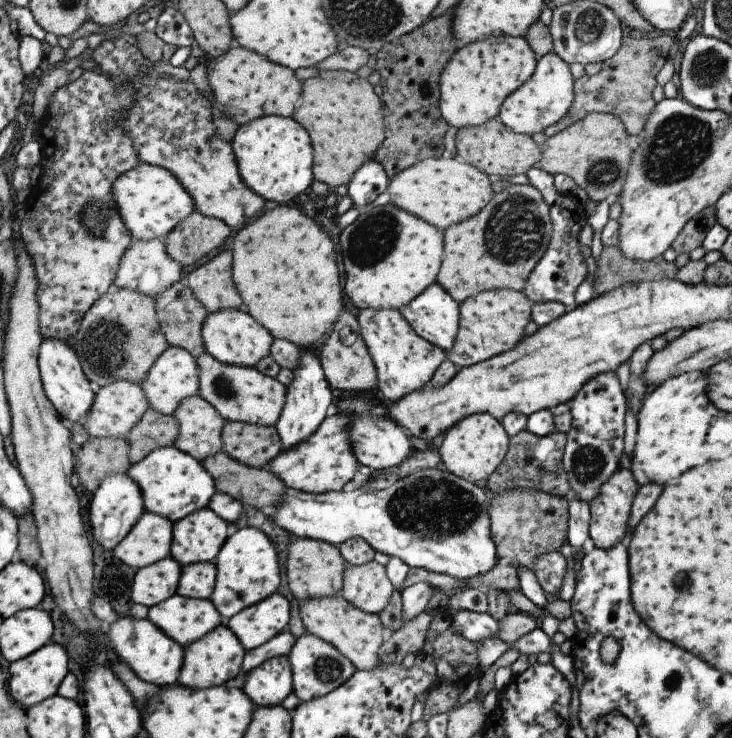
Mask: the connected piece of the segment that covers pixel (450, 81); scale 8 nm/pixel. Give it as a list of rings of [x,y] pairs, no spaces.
[[[495,35],[461,45],[443,65],[438,78],[438,109],[441,118],[454,129],[479,126],[490,118],[495,119],[503,99],[530,77],[536,60],[535,53],[523,37]]]

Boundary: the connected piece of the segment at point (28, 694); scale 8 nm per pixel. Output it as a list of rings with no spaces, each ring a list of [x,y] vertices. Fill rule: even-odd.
[[[47,644],[34,650],[26,657],[7,664],[7,688],[15,702],[21,704],[21,708],[30,708],[39,704],[42,700],[53,696],[57,687],[67,671],[67,656],[65,650],[58,644]]]

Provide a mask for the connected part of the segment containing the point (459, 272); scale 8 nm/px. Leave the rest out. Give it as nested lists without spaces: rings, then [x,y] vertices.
[[[510,184],[491,195],[478,213],[442,229],[442,257],[435,282],[460,303],[472,294],[513,289],[522,292],[526,278],[547,248],[552,224],[548,204],[531,185]]]

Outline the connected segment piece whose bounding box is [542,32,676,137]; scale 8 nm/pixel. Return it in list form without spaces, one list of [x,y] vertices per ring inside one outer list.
[[[625,32],[617,52],[602,62],[601,70],[597,74],[583,75],[574,80],[574,97],[569,110],[557,122],[543,129],[543,134],[551,136],[572,122],[577,122],[587,113],[609,113],[621,121],[628,135],[638,135],[643,128],[644,120],[656,103],[652,97],[652,90],[656,85],[655,75],[668,60],[669,48],[675,39],[667,34],[661,34],[656,38],[643,36],[635,39]]]

